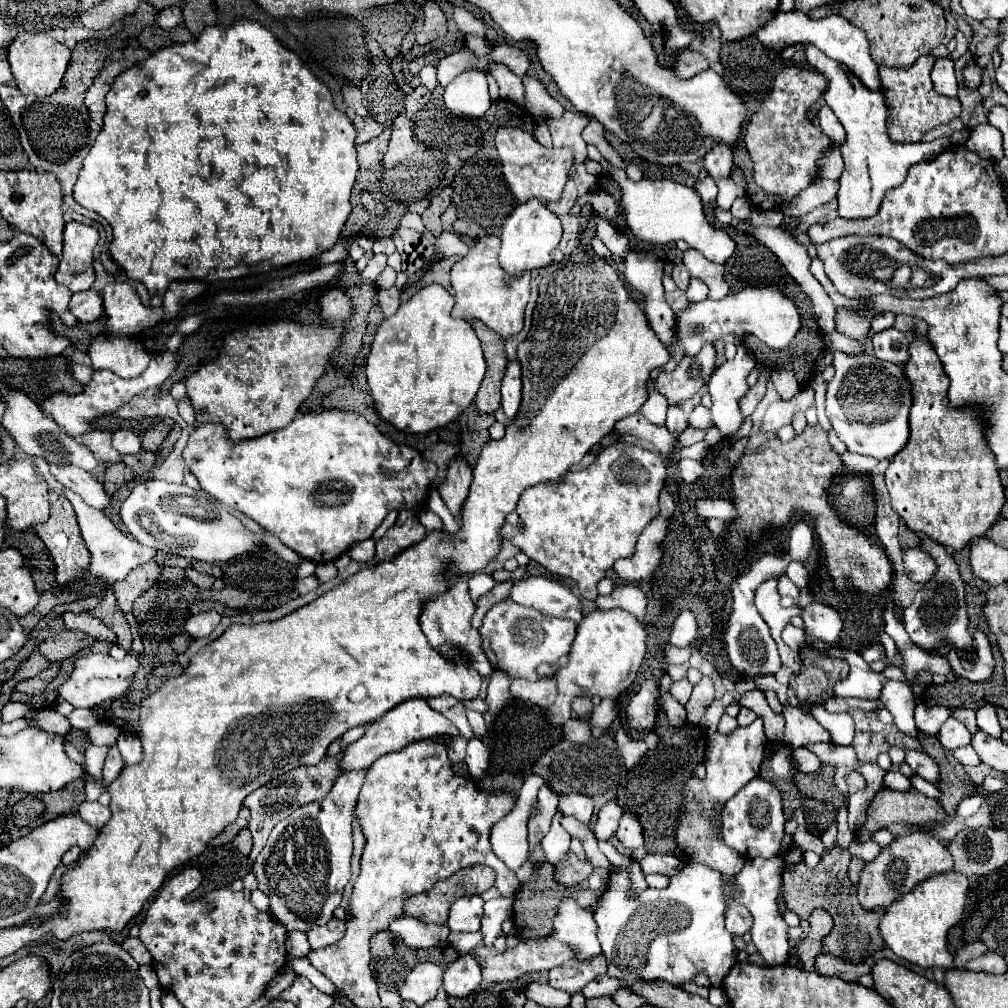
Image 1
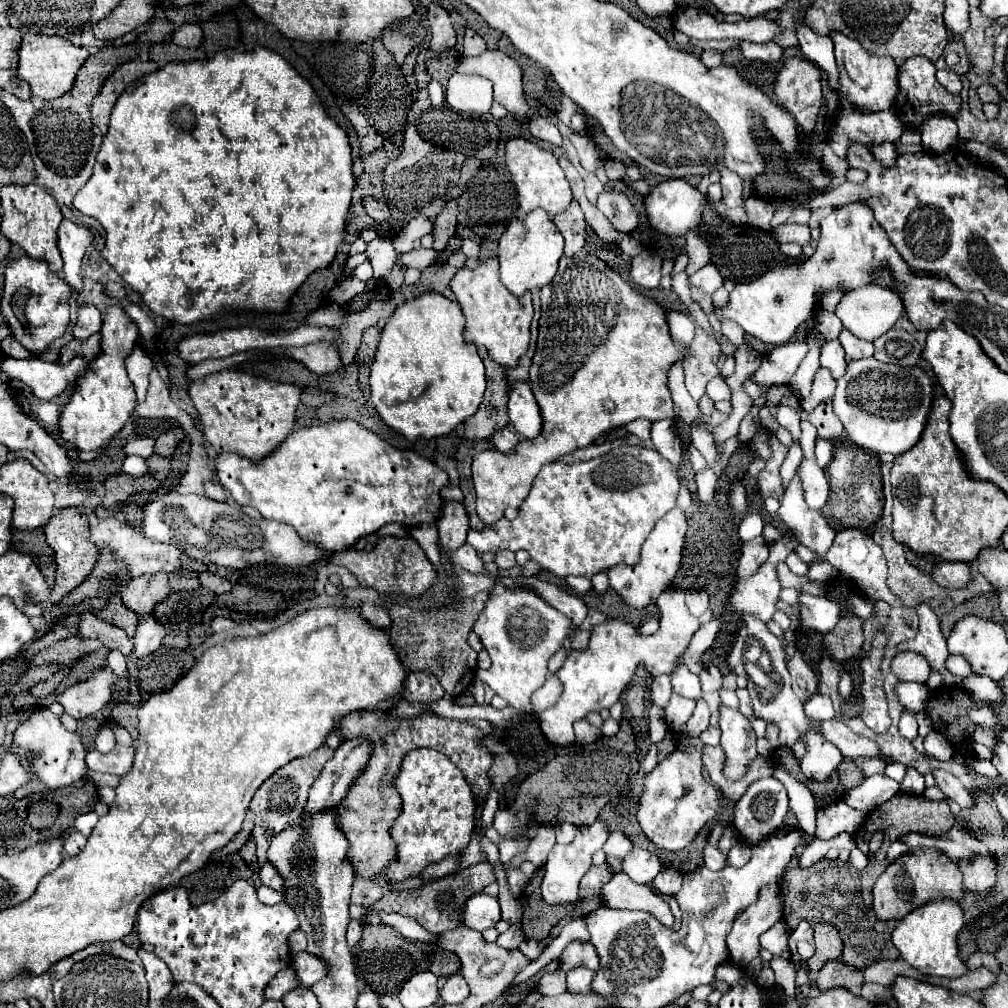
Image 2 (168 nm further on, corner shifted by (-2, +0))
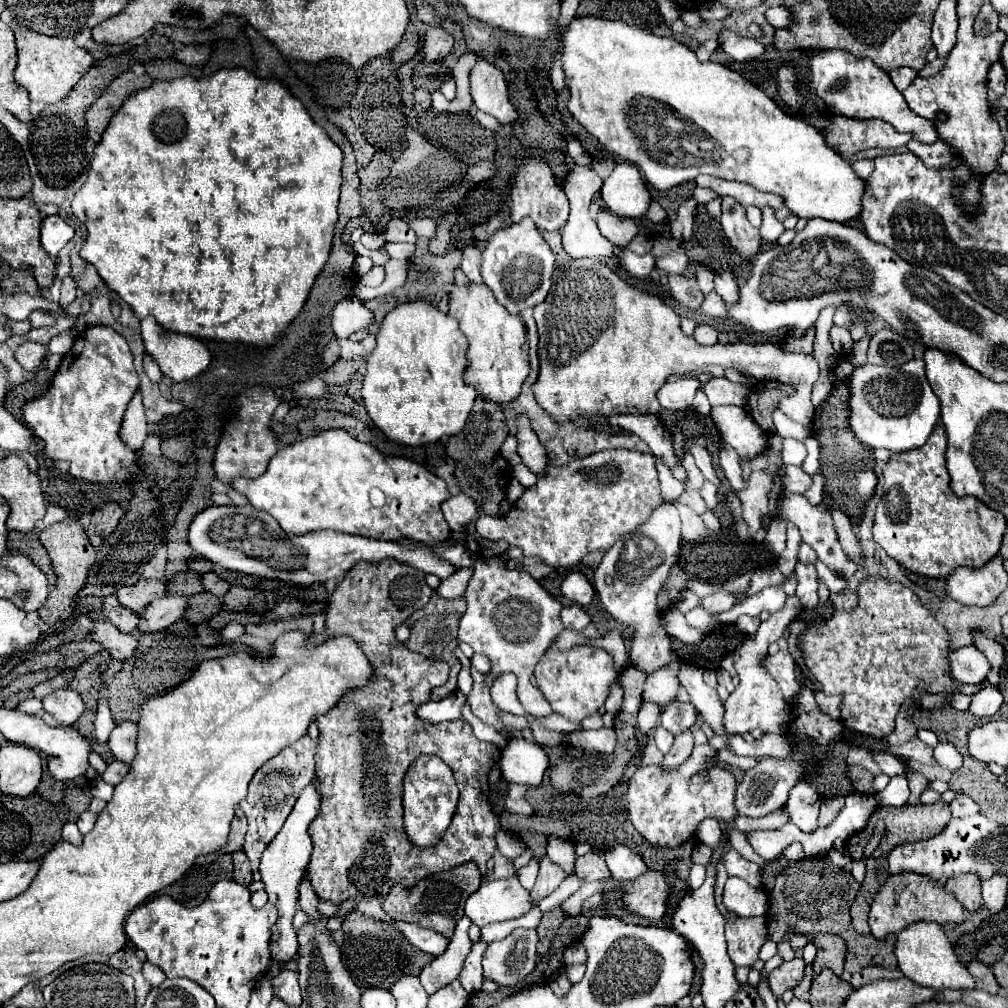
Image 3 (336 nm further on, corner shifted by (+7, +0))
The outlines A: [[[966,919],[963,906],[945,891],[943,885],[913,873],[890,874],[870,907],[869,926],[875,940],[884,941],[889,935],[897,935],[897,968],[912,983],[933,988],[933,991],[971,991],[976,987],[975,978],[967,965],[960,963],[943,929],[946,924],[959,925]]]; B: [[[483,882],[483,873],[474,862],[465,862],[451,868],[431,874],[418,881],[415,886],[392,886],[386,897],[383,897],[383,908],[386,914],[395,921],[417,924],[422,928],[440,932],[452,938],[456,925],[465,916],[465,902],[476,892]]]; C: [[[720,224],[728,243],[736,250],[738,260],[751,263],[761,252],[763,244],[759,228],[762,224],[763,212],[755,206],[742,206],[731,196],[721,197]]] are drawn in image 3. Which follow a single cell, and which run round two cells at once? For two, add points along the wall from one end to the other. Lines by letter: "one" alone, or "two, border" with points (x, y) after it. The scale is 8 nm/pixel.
A: two, border (942, 926), (939, 923), (920, 921), (908, 925), (896, 934)
B: one
C: two, border (745, 207), (745, 218), (758, 229)

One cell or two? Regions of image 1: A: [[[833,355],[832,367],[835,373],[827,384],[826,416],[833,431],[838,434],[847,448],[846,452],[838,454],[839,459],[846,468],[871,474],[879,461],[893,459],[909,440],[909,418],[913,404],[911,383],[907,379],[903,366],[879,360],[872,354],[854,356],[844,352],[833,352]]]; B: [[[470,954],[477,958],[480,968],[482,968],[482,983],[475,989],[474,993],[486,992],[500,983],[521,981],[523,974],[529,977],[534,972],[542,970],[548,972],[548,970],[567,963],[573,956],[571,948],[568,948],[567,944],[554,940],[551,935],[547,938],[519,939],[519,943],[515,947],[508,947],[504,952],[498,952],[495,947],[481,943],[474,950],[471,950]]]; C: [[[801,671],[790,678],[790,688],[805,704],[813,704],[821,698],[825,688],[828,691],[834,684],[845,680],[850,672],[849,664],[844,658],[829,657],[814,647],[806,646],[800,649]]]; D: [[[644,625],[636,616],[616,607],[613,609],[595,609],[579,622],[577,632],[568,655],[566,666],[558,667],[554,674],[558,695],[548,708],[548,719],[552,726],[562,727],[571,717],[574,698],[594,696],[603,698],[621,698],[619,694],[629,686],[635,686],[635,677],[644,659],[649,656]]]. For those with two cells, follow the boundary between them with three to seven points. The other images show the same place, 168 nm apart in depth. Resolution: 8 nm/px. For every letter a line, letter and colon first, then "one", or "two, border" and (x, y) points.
A: two, border (847, 451), (870, 455), (878, 461)
B: one
C: one
D: one

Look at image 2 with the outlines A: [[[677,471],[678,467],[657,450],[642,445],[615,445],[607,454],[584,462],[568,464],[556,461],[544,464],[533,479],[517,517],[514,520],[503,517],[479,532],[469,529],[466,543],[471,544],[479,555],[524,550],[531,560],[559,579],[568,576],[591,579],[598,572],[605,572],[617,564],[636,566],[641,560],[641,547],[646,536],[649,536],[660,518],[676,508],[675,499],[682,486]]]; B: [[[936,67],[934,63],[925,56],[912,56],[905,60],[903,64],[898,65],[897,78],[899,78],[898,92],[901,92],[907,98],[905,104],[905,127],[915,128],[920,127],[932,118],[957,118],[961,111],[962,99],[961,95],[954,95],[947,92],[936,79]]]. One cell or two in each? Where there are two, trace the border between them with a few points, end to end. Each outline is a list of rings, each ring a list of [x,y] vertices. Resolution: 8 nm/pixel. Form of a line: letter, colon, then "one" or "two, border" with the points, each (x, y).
A: one
B: one

